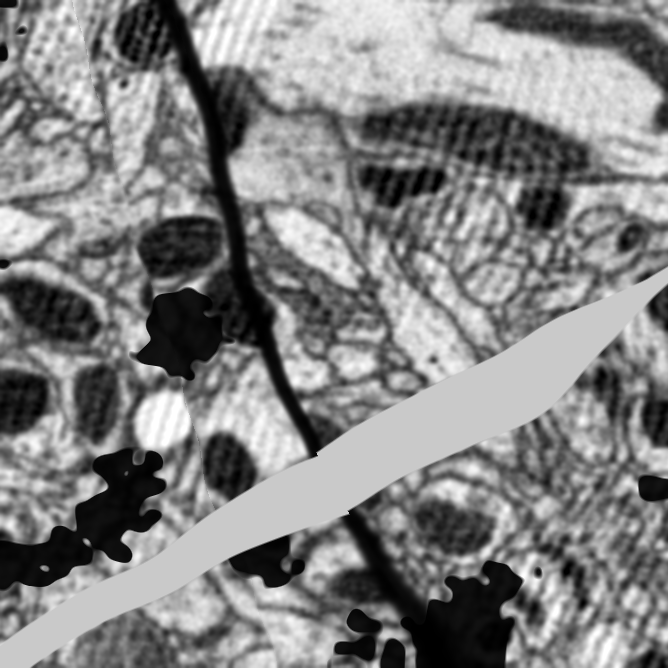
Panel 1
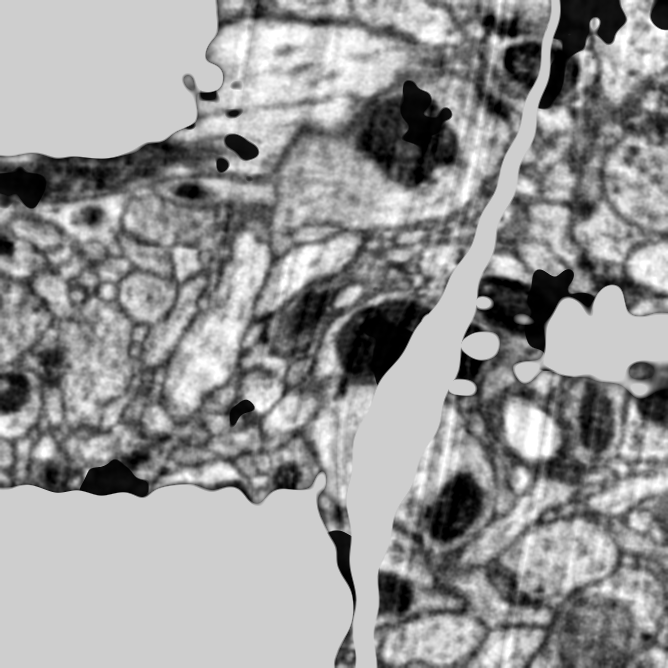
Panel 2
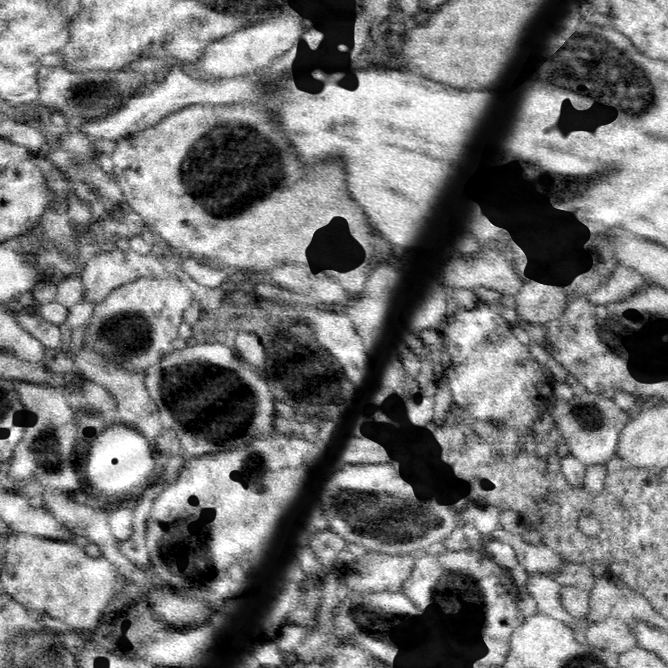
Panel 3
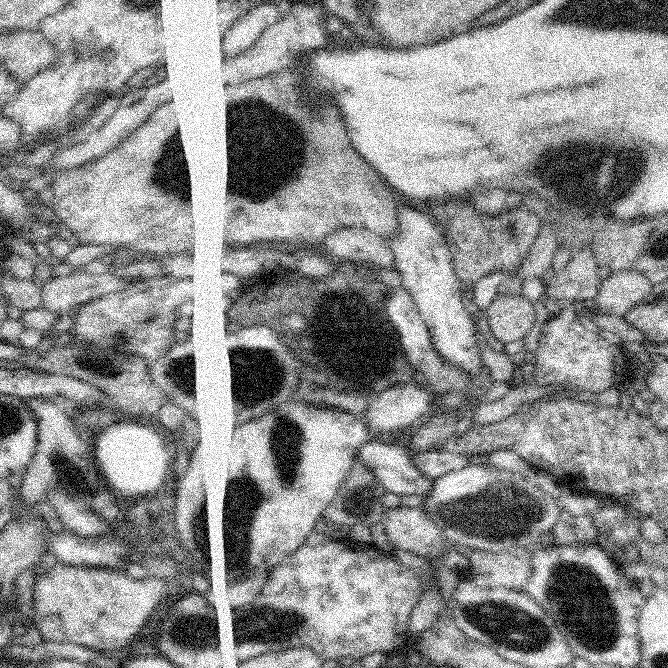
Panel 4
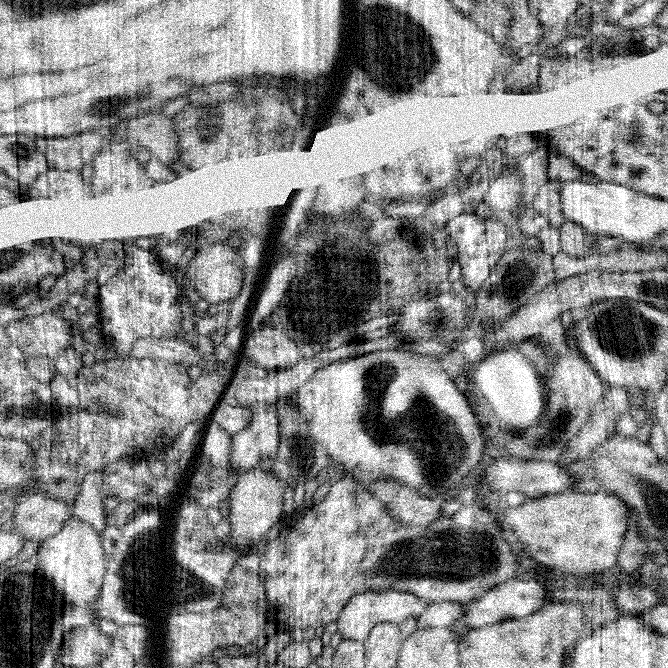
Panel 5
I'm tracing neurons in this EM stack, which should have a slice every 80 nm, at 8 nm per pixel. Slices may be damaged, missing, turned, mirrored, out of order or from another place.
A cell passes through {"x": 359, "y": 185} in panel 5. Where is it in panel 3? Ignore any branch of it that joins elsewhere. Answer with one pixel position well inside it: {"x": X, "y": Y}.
{"x": 299, "y": 278}

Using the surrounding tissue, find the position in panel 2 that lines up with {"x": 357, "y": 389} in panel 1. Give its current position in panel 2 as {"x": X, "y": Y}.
{"x": 260, "y": 434}

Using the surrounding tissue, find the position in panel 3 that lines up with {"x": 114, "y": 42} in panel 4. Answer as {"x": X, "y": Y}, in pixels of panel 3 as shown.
{"x": 156, "y": 16}

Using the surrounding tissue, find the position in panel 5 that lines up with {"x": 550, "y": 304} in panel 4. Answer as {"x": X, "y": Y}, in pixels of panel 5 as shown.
{"x": 162, "y": 253}

